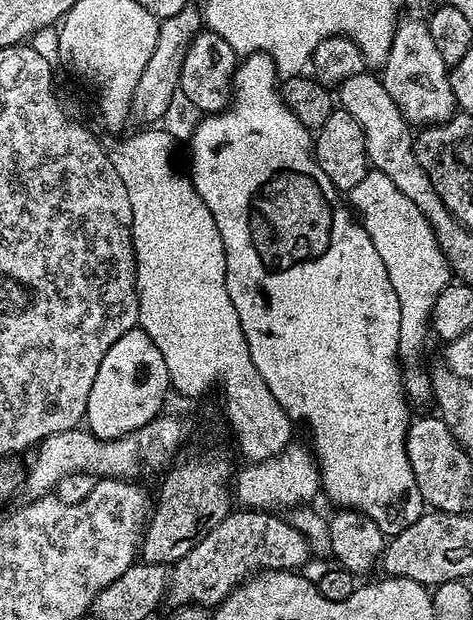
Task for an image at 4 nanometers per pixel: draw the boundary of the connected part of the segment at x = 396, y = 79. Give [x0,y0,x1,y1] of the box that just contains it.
[380,20,455,123]

